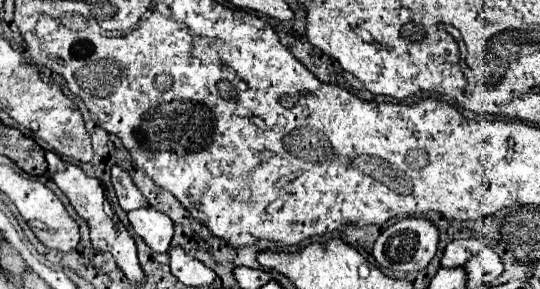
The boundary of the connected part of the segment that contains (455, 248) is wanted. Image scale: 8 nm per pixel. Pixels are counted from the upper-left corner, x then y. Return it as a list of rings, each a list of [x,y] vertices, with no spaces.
[[[468,238],[468,240],[452,240],[442,256],[442,266],[446,268],[456,268],[456,266],[464,266],[468,262],[470,256],[474,256],[476,252],[480,252],[484,248],[484,244],[478,238]]]

